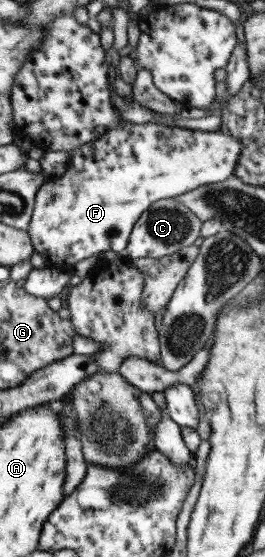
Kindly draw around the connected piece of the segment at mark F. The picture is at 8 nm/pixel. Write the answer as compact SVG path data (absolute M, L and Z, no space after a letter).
M122 121L117 127L114 125L110 127L103 135L97 137L89 143L81 144L76 150L72 150L66 171L60 177L54 179L47 179L42 184L36 195L33 203L33 210L26 228L27 236L31 241L33 250L37 252L47 263L47 266L54 266L59 268L64 264L74 265L76 262L83 259L99 256L102 258L107 255L120 254L126 247L126 242L132 226L138 221L138 218L146 211L155 201L161 199L174 199L184 192L198 189L200 185L220 183L224 180L230 179L233 176L235 164L237 163L241 149L241 142L232 135L224 134L220 131L199 131L190 128L168 127L162 123L144 123L135 124L130 121Z

